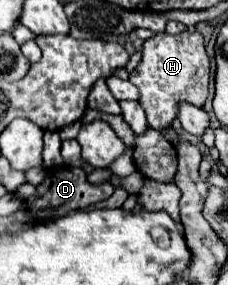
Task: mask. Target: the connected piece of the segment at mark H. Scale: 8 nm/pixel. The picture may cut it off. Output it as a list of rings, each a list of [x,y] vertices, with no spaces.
[[[182,31],[178,35],[156,33],[156,37],[144,41],[142,61],[136,71],[130,73],[130,81],[140,89],[140,105],[146,111],[148,125],[162,131],[170,129],[182,101],[192,103],[194,107],[203,107],[208,95],[208,75],[210,61],[203,36]]]

